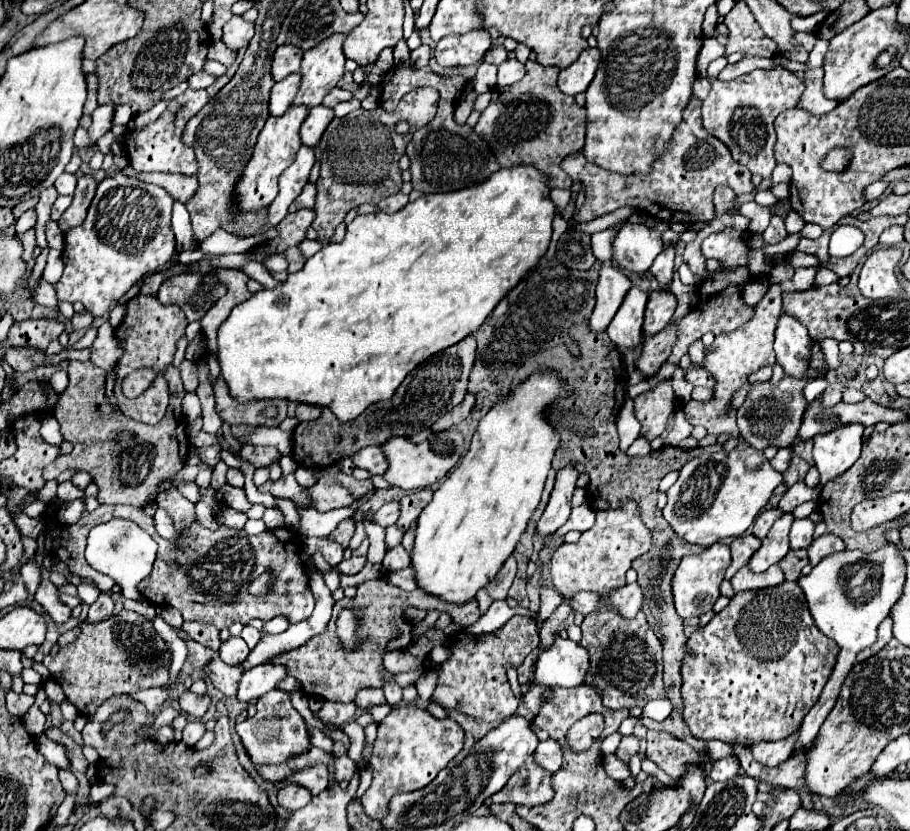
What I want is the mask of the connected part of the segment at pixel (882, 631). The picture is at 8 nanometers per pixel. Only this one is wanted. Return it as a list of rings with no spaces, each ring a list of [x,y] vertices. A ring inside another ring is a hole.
[[[885,618],[885,620],[879,624],[879,638],[877,638],[877,642],[875,642],[873,646],[864,649],[863,652],[859,652],[857,662],[863,662],[863,660],[867,660],[869,656],[877,654],[891,638],[893,638],[893,634],[891,634],[891,618]]]

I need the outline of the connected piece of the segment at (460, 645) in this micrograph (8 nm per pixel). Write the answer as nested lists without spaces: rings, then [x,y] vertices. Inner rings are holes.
[[[513,616],[503,628],[491,634],[455,634],[451,644],[453,654],[439,668],[439,684],[433,692],[433,700],[443,708],[455,708],[475,720],[495,722],[513,716],[521,700],[511,692],[505,672],[509,666],[519,666],[523,658],[533,648],[537,648],[537,644],[539,636],[535,630],[535,622],[527,616]]]

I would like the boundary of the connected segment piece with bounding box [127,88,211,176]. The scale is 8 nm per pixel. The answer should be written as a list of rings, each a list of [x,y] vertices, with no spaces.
[[[187,88],[181,96],[169,100],[165,112],[151,124],[131,130],[131,140],[135,144],[135,148],[131,148],[127,152],[129,156],[129,166],[135,172],[179,172],[185,176],[193,176],[197,174],[197,160],[193,154],[193,148],[185,146],[181,140],[183,128],[185,124],[211,100],[211,96],[207,94],[207,90],[191,90]]]

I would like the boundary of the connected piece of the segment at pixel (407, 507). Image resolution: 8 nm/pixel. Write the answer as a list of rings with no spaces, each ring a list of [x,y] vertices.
[[[427,488],[427,490],[411,492],[405,498],[401,498],[401,502],[399,502],[401,504],[401,514],[399,514],[399,520],[395,522],[395,526],[401,532],[405,532],[411,526],[411,522],[417,520],[421,510],[431,502],[431,496],[433,496],[433,492]]]

